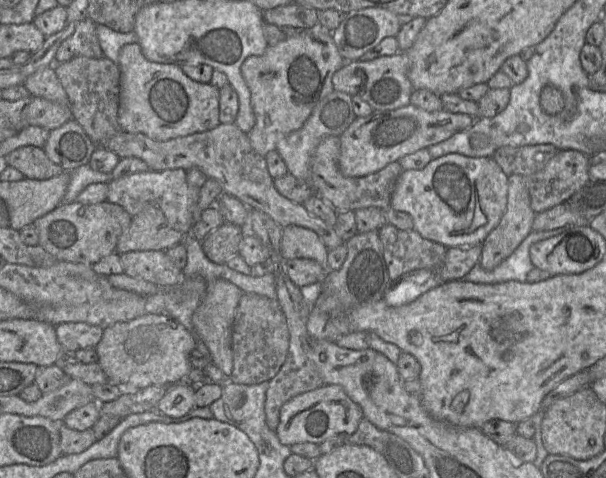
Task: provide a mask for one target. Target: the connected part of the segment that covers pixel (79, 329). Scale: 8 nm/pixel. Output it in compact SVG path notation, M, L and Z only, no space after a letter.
M66 322L55 326L58 342L64 353L74 353L85 348L95 348L104 328L84 322Z

